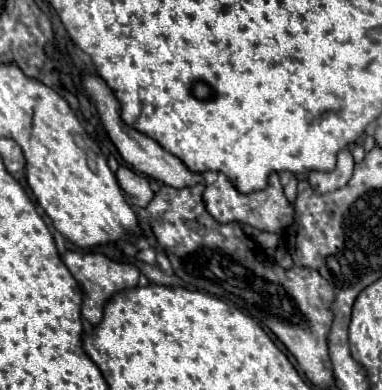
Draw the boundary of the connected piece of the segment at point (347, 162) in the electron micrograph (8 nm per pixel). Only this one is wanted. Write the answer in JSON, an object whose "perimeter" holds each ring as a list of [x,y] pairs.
{"perimeter":[[[345,148],[337,154],[337,168],[333,172],[311,172],[309,174],[309,184],[313,192],[335,192],[337,188],[343,188],[353,174],[353,156]]]}

